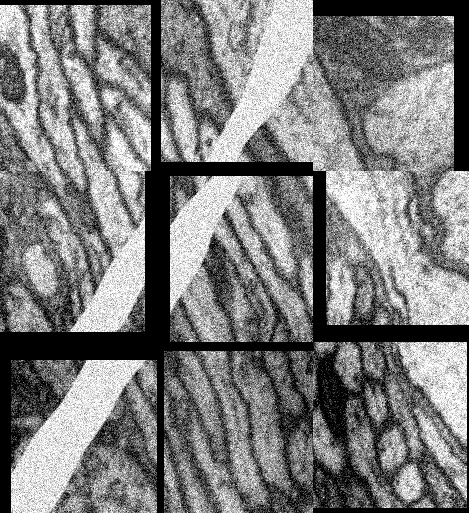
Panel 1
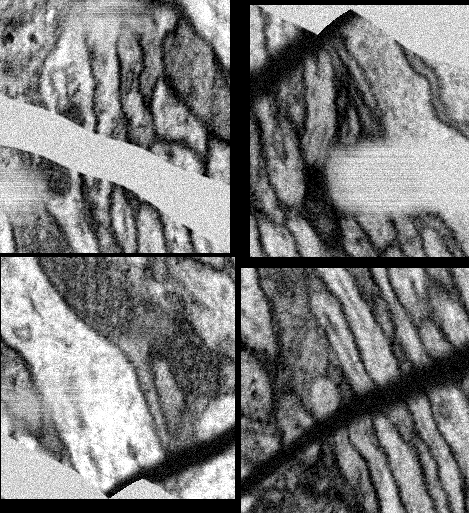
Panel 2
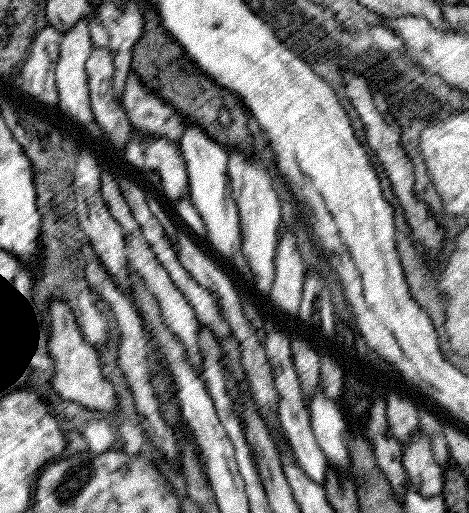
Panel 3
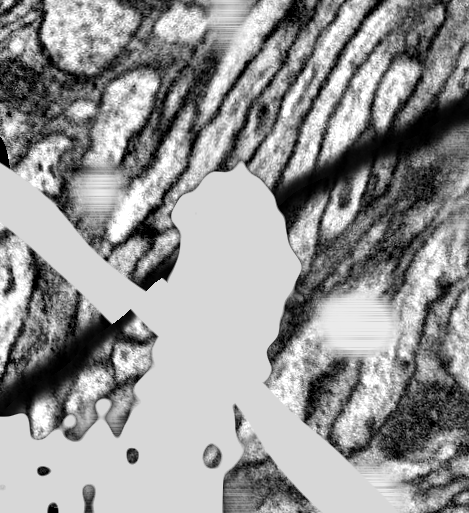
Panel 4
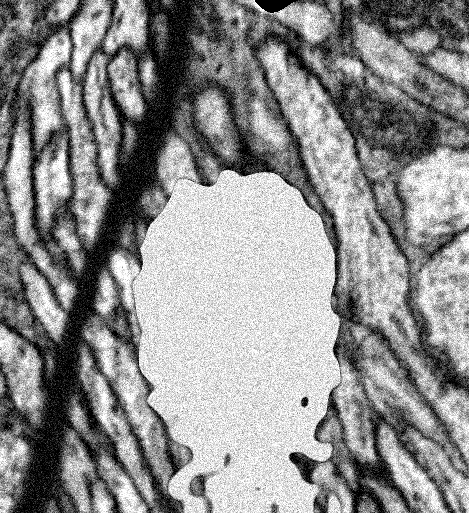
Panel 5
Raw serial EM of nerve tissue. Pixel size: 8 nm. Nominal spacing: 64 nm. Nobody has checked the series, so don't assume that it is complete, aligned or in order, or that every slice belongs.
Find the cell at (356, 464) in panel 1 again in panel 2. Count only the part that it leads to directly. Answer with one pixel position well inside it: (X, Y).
(354, 241)

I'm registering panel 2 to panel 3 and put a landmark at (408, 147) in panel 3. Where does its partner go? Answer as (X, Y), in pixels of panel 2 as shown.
(197, 427)

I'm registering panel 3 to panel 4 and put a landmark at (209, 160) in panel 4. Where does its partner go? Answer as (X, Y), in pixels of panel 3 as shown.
(159, 326)

